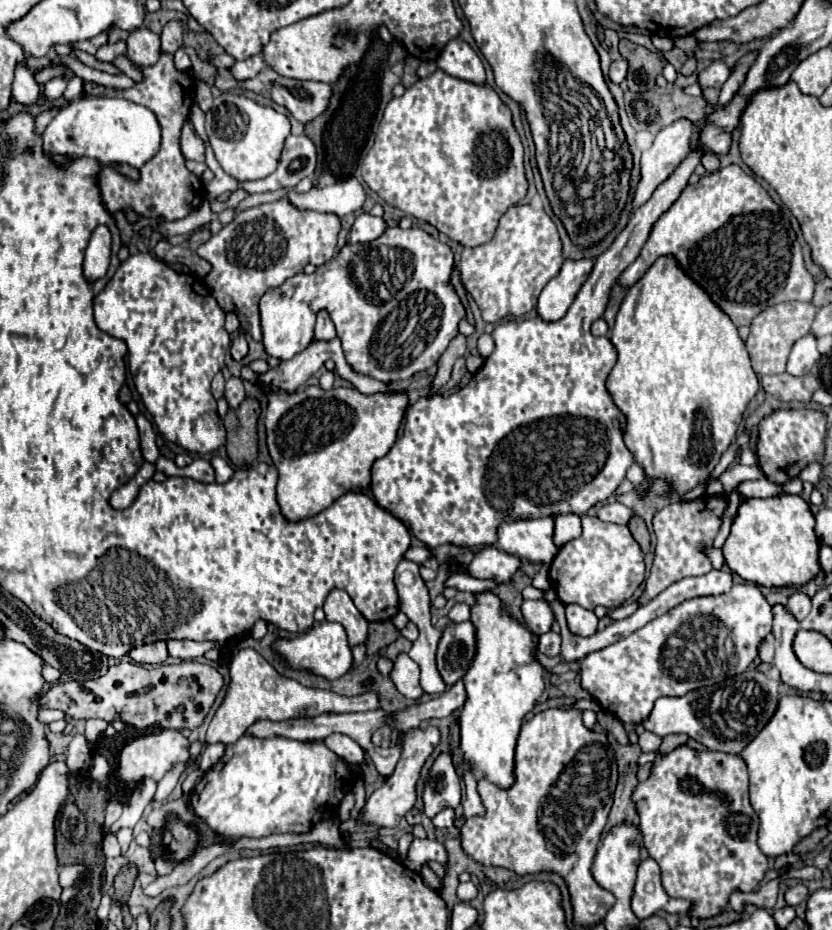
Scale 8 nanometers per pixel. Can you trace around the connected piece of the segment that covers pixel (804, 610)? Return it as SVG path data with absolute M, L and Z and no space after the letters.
M794 592L794 594L788 598L788 606L786 606L786 608L788 608L788 612L800 622L800 620L804 620L804 618L808 616L812 604L810 604L810 598L808 598L806 594Z

